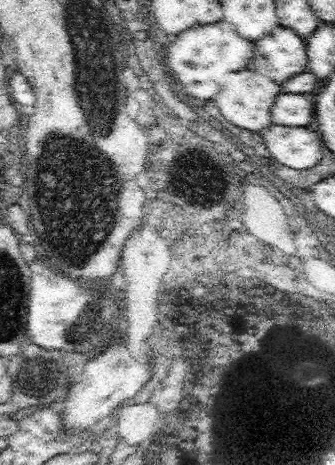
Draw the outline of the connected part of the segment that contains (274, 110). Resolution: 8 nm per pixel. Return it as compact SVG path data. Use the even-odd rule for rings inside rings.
M281 93L271 107L271 121L277 125L305 127L313 121L315 114L314 98L310 95Z

